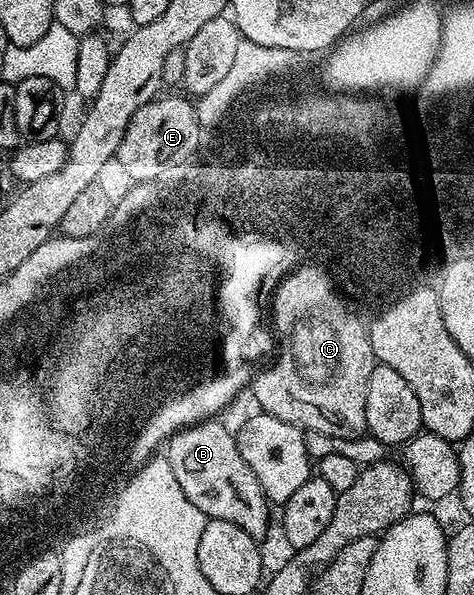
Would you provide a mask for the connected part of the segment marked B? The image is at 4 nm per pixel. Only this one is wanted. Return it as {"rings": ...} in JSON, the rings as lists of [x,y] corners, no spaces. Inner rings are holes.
{"rings":[[[200,422],[169,437],[164,451],[172,465],[172,473],[176,473],[184,497],[203,511],[207,520],[232,521],[232,525],[240,525],[240,529],[253,539],[265,540],[266,530],[270,527],[271,504],[262,494],[262,487],[248,469],[244,457],[240,457],[235,432],[218,422]]]}

